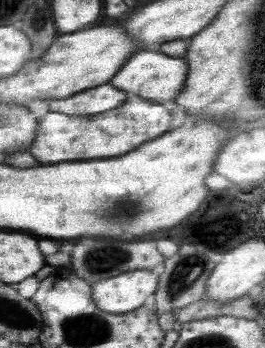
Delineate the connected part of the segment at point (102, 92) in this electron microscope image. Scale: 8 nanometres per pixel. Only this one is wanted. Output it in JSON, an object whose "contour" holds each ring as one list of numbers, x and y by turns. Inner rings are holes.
{"contour":[[111,83,82,91,80,94,65,99,50,99,47,104,49,111,67,115,90,116,104,114,106,111,121,106,121,103,126,102,130,95]]}

